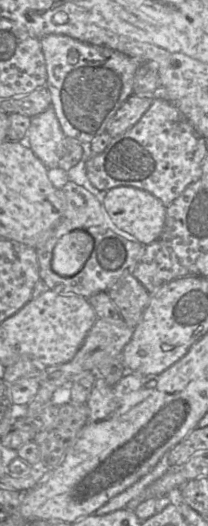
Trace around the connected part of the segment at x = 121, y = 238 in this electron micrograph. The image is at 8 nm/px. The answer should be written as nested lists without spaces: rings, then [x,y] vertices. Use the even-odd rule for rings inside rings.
[[[69,181],[60,190],[63,194],[62,214],[55,226],[46,234],[41,245],[35,249],[40,280],[45,283],[48,290],[73,293],[84,298],[99,292],[107,292],[125,272],[131,274],[132,265],[143,254],[145,245],[118,229],[109,218],[102,203],[84,187]],[[73,230],[87,232],[93,238],[94,247],[90,257],[77,274],[71,277],[62,277],[51,268],[53,249],[63,235]]]

